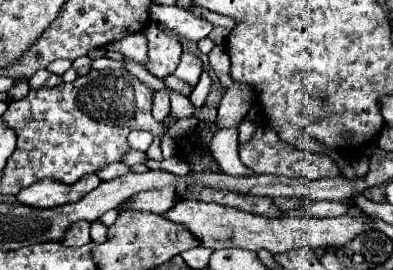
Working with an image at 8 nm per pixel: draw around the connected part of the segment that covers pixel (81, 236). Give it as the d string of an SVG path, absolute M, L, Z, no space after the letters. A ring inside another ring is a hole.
M79 221L79 223L73 223L67 229L67 233L65 233L65 237L63 237L61 243L65 247L81 247L81 245L85 245L89 241L91 241L91 237L89 237L89 223Z

